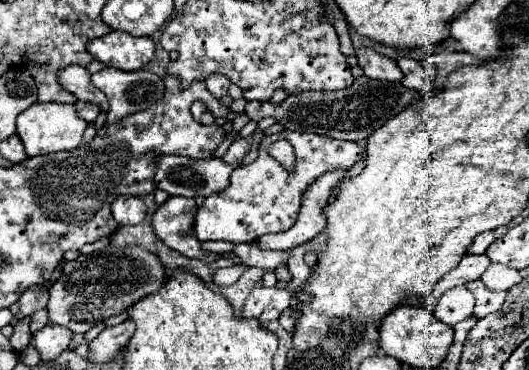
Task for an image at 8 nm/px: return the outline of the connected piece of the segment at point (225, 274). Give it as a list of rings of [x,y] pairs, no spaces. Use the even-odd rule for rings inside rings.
[[[237,263],[237,265],[229,267],[229,269],[219,269],[219,271],[215,273],[215,283],[217,283],[217,285],[231,285],[231,283],[237,281],[237,277],[239,277],[245,269],[247,269],[245,263]]]

